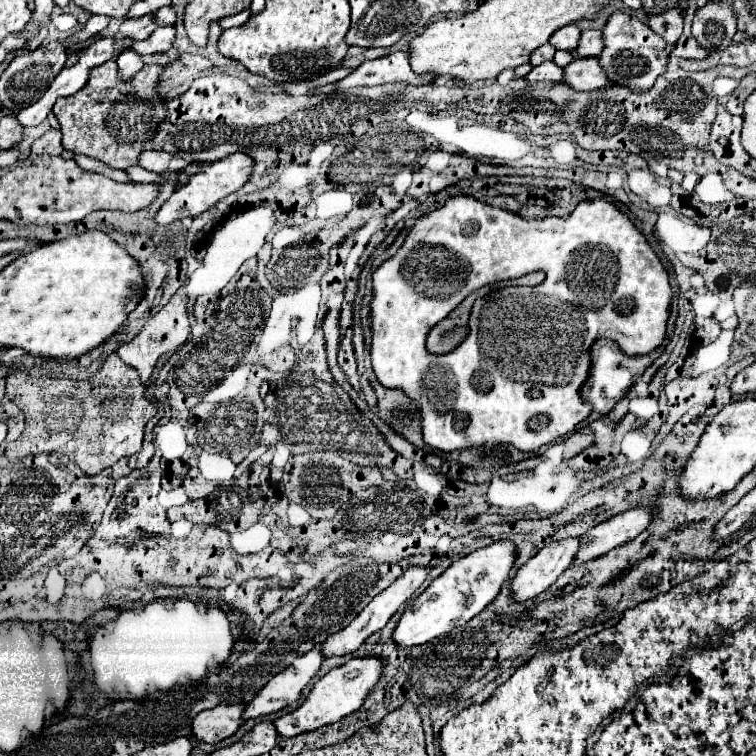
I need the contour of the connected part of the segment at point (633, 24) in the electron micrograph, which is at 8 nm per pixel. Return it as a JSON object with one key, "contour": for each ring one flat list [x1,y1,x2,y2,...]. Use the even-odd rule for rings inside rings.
{"contour":[[616,11,604,27,604,37,606,37,606,49,598,59,602,59,608,77,616,85,626,85,632,91,646,91,654,85,658,75,666,71,668,63,668,53,664,49,666,43,638,17,630,17,628,13]]}

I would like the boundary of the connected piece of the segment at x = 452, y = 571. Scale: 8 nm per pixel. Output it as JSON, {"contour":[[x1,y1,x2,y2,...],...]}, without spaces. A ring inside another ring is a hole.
{"contour":[[494,541,488,547,456,559,440,577,436,577,426,591,414,597,412,605,402,613,398,625,392,631,392,641,400,647,424,645,434,637,440,637,454,627,466,625,488,603,492,603,508,579,508,571,516,561,516,545,512,541]]}

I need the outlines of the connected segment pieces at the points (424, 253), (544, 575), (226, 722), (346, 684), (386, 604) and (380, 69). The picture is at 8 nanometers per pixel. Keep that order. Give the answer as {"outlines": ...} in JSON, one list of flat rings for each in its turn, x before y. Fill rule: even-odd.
{"outlines":[[[458,195,458,197,450,199,444,207,420,217,416,221,416,225,412,227,410,235,406,237,404,245,398,249,398,253,392,259,384,261,376,269,374,299,372,299,372,345,370,345,372,367,374,367,378,381,386,389,400,389,410,399,414,399,414,403,418,405,418,411,420,411,422,437,424,437,426,445,440,449,444,453,450,453,456,449,466,449,466,447,484,447,484,445,500,445,500,443,510,443,510,445,518,447,520,451,536,451,542,445,556,441,558,437,572,433,574,427,578,423,582,423,592,413,592,405,584,403,580,397,580,389,582,389,582,385,588,377,588,369,590,369,592,343,596,339,612,339,620,345,620,349,624,353,630,353,630,355,646,355,646,353,654,351,664,341,666,321,670,315,670,303,672,303,672,287,668,283,668,273,666,273,662,261,652,251,646,237,610,201,596,197,592,201,580,201,576,205,576,209,570,213,570,217,566,217,566,219,544,217,544,219,530,221,530,219,522,219,518,213,512,213,512,211,506,211,500,207,492,207,488,203,480,203,474,197],[538,269,542,269,546,273,546,281,544,281,546,293,544,293,542,285,528,287,528,313,510,313,508,323,470,323,466,343,468,345,488,345,488,353,474,353,474,355,432,355,432,353,428,353,426,337,428,337,430,329,438,321,446,319,448,313,454,307,458,307,464,297,468,297,472,291,476,291,484,285,504,281,506,277,520,277,522,273,530,273,530,271,538,271]],[[578,539,556,541,540,549,518,569,516,577,510,581,512,599,522,603,546,591,574,561,574,549,578,549]],[[218,705,198,713,192,721,194,739,204,743,220,743,222,739,234,735,242,725,242,707,246,705]],[[378,657,350,659,342,667,336,667,332,671,328,671,320,681,314,683,308,697,304,699,304,703,298,709,294,709,292,713,288,713,288,715,280,717,278,721,274,721,276,733,280,737,294,737,294,735,316,731,316,729,320,729,320,727,324,727,328,723,336,723,336,721,344,719,346,715,360,709,366,695,376,685,380,673,382,673,382,663,380,663]],[[410,567,400,579,396,579,388,589,384,589,382,593,378,593,364,609,362,609,362,613,348,625,348,627,344,627,344,629,340,629,338,633,334,633,334,635,330,635,324,643,322,643,322,657,336,657,336,655,348,655,348,653,354,653,372,633,376,633,376,631,380,631,388,621,390,621,390,617,396,613,396,609,402,605,402,603,406,603,406,601,410,601,410,597,416,593,416,589,424,583,424,579,426,579,426,575,430,573,430,569,426,569,426,567]],[[392,53,380,59,364,61,352,75,338,81,338,89,350,89,350,87,362,87,362,85,382,85,382,83,394,83,394,81,424,85,424,83,432,83,434,75,414,73,406,53]]]}

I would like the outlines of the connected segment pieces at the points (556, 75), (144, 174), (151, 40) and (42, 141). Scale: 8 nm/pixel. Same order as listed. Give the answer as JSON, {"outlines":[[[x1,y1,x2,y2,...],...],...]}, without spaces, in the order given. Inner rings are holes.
{"outlines":[[[546,61,538,67,534,67,526,75,528,81,562,81,562,77,564,77,564,69,558,67,554,61]],[[134,165,134,167,126,169,126,171,128,171,128,175,132,177,132,181,136,181,136,183,158,183,158,181,162,181,162,177,160,177,158,173,146,171,146,169,138,167,138,165]],[[162,27,162,29,156,29,156,33,152,37,148,37,146,41,134,43,132,51,136,51,138,55,166,53,168,49,174,47,174,39,176,39,176,29,174,27]],[[50,129,48,133,44,133,34,145,30,145,32,153,50,153,50,155,60,155,64,149,60,145,60,131]]]}

